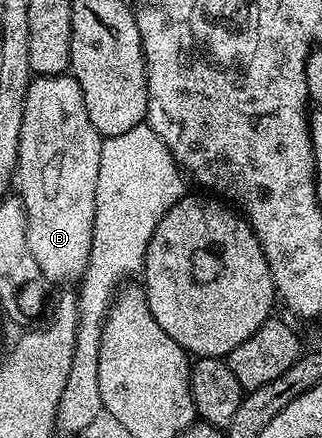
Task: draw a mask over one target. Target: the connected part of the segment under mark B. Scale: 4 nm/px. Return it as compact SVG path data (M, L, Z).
M69 73L57 74L51 78L43 78L41 76L35 77L30 83L28 88L28 100L24 100L24 120L20 124L20 156L18 157L18 173L16 175L16 194L17 197L22 200L22 207L26 210L26 240L28 242L28 248L32 252L32 256L36 260L36 264L40 266L40 272L47 283L54 284L54 282L71 282L71 284L77 283L81 279L82 273L86 271L86 265L88 264L88 256L90 255L90 249L92 248L92 224L94 223L94 213L96 212L96 176L100 176L100 148L102 147L104 139L101 134L96 132L96 128L92 128L92 120L88 120L88 112L84 108L84 96L80 92L78 82Z

